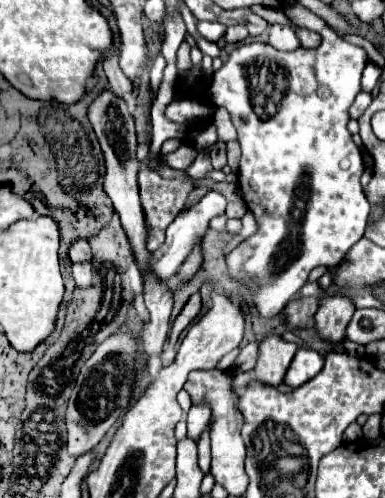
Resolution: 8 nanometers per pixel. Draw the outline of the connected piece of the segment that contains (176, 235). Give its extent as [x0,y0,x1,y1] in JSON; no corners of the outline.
[151,191,227,280]

